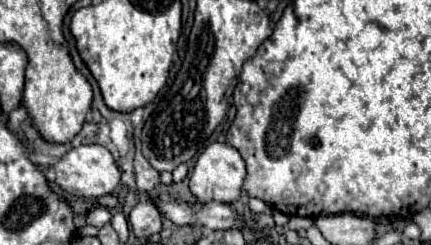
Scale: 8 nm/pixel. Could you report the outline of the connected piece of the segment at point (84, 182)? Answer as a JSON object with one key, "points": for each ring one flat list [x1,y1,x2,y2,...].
{"points":[[78,146,68,150,58,162,54,162,50,166,50,170,54,170,56,178,54,182,72,196,78,198,100,198,106,196,110,192,114,192,114,188,120,184,120,170,112,160,112,154,104,148,104,146]]}

